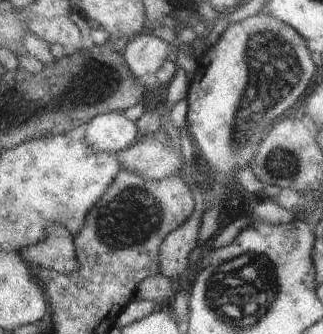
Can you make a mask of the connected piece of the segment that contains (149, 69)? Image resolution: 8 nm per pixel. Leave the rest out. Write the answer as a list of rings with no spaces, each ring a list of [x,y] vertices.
[[[154,29],[131,39],[123,53],[125,61],[136,77],[157,75],[162,65],[173,56],[170,44],[162,41]]]

